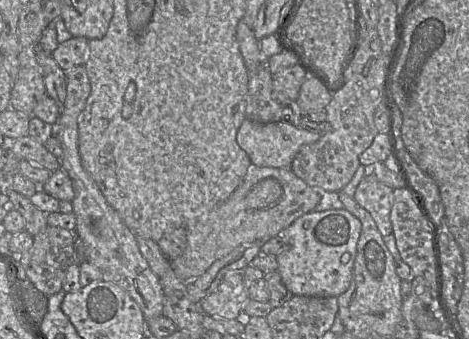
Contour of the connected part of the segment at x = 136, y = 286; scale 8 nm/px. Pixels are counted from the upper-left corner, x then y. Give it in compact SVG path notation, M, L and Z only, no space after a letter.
M77 65L65 72L66 99L57 120L55 134L60 140L62 158L60 167L72 182L73 213L76 217L75 235L85 247L86 261L101 271L101 279L123 288L139 305L145 321L162 315L164 293L156 274L140 252L136 236L125 225L116 210L107 202L101 190L84 169L78 147L78 117L86 105L91 84L84 65Z

